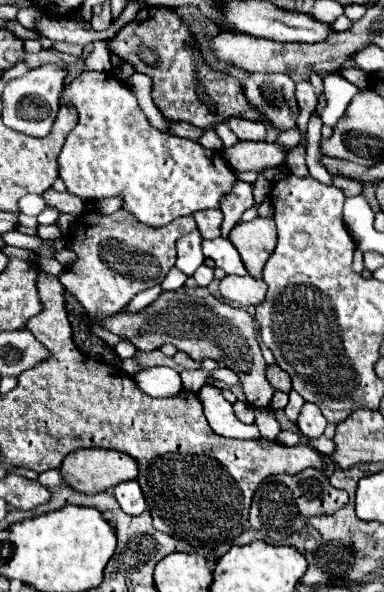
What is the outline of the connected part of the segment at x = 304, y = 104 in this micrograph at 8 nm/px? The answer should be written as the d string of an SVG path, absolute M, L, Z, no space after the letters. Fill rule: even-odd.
M302 80L296 84L296 100L298 100L298 108L300 108L300 114L298 114L298 128L300 130L306 130L306 124L308 124L308 118L310 114L314 112L318 100L316 100L316 94L310 86L308 80Z

